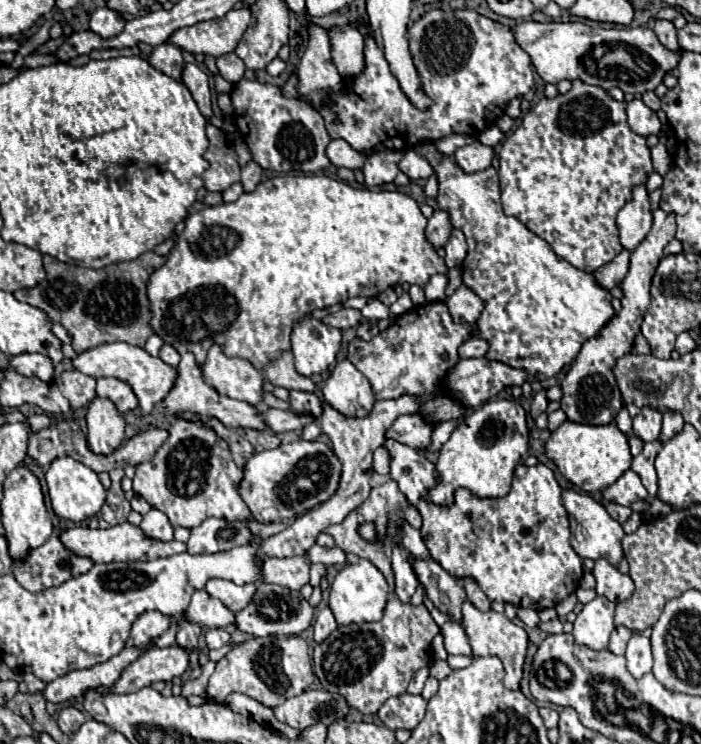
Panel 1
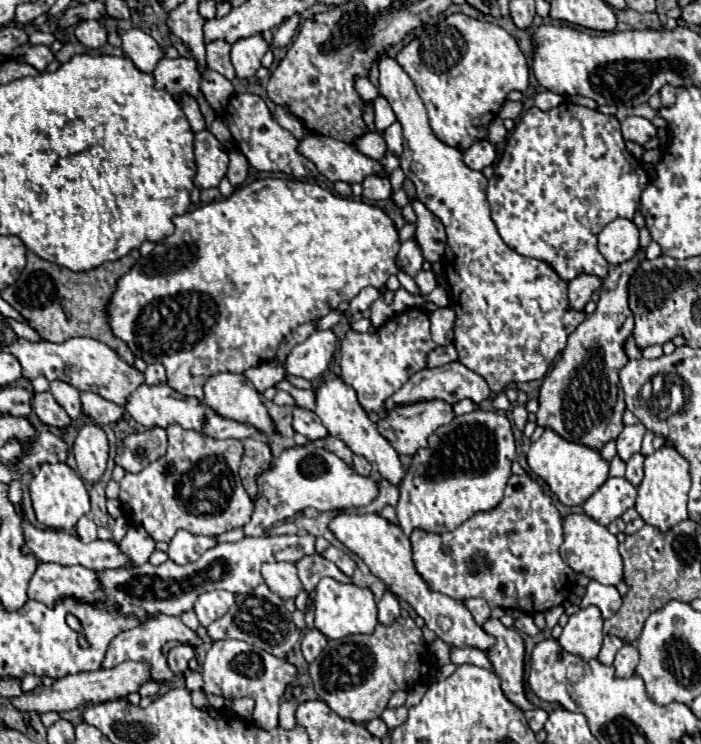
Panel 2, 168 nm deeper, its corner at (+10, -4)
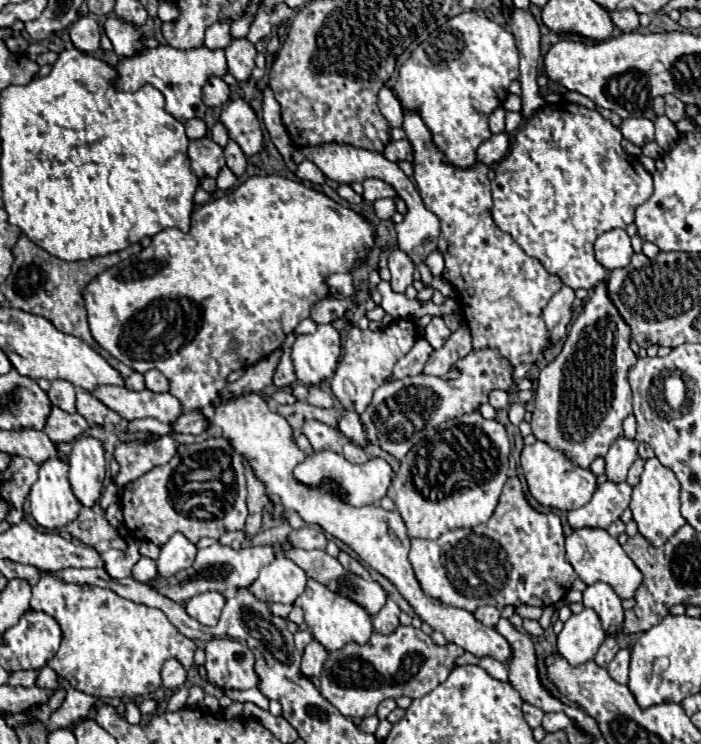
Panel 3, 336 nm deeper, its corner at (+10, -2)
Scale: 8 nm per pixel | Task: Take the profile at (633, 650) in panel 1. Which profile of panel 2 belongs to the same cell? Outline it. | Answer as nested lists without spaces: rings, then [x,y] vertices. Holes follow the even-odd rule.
[[[624,643],[622,649],[616,653],[614,667],[616,667],[616,677],[630,677],[636,671],[638,665],[638,649],[630,643]]]

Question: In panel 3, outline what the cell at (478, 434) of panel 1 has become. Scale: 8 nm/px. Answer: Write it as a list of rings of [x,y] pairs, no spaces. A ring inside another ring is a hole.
[[[480,413],[456,417],[428,431],[426,437],[408,451],[392,481],[394,503],[408,527],[408,535],[418,539],[438,539],[446,533],[446,529],[476,527],[486,523],[494,513],[502,487],[508,479],[508,453],[510,441],[506,429],[494,419],[484,419]]]

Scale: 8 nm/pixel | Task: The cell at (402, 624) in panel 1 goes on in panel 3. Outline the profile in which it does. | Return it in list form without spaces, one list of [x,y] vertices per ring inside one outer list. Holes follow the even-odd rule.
[[[400,625],[392,635],[372,635],[366,645],[348,643],[340,651],[332,651],[322,675],[320,693],[344,715],[352,719],[364,719],[376,713],[376,707],[392,697],[402,695],[416,699],[432,691],[438,683],[446,681],[450,671],[456,667],[456,659],[464,653],[456,643],[436,645],[430,635],[412,625]]]

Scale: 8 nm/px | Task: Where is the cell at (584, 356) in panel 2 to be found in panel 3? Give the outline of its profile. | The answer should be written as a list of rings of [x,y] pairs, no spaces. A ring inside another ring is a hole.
[[[598,283],[592,297],[572,323],[560,355],[540,371],[536,389],[536,409],[530,421],[532,433],[538,441],[562,451],[576,467],[588,469],[596,457],[604,457],[608,453],[608,447],[622,435],[622,421],[632,413],[632,391],[628,385],[628,371],[638,361],[638,357],[628,347],[628,341],[630,327],[620,319],[620,313],[616,311],[616,307],[612,307],[608,295],[604,295],[604,283]]]

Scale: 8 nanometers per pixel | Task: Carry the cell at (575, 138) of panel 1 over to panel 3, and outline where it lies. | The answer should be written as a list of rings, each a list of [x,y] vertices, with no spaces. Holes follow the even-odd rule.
[[[574,103],[544,105],[544,107],[528,121],[528,125],[526,125],[522,131],[516,133],[514,143],[512,143],[512,147],[510,147],[510,153],[508,153],[508,155],[498,163],[498,167],[496,167],[496,177],[494,177],[494,181],[492,181],[492,199],[494,199],[492,217],[494,217],[496,225],[498,225],[502,231],[510,233],[512,239],[524,249],[526,255],[536,257],[536,259],[544,265],[544,269],[546,269],[548,273],[558,275],[558,277],[562,279],[562,283],[568,285],[568,287],[572,287],[572,289],[580,289],[580,287],[582,287],[582,289],[592,289],[592,287],[596,287],[600,281],[606,279],[606,269],[600,267],[600,263],[598,263],[596,257],[594,257],[594,249],[592,249],[596,237],[602,235],[604,231],[610,231],[610,229],[626,229],[630,223],[634,223],[634,209],[636,209],[640,203],[644,203],[644,201],[652,195],[652,191],[654,191],[654,189],[652,189],[652,175],[644,171],[644,167],[640,165],[638,157],[628,155],[628,153],[622,149],[620,141],[622,141],[620,129],[618,129],[616,125],[612,125],[610,119],[602,117],[596,109],[586,109],[586,107],[574,105]]]

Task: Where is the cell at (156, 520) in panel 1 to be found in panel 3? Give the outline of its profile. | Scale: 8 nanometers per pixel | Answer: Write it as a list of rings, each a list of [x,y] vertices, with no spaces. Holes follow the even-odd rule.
[[[136,541],[136,547],[128,547],[126,551],[116,551],[116,549],[110,549],[110,551],[104,551],[100,557],[104,561],[104,571],[112,577],[112,579],[124,579],[132,573],[132,567],[136,565],[136,561],[140,559],[140,553],[138,553],[138,541]]]

